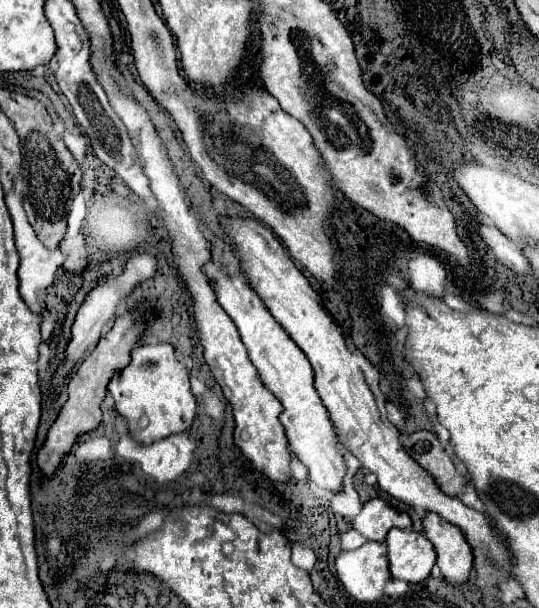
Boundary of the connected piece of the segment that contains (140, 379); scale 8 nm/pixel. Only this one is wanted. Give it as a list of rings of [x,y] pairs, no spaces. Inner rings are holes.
[[[156,344],[154,350],[132,350],[132,360],[126,366],[126,372],[118,372],[118,398],[114,402],[114,408],[126,420],[130,436],[138,444],[152,444],[160,438],[180,434],[192,428],[196,420],[196,398],[190,392],[188,370],[176,358],[176,350],[170,344]]]

